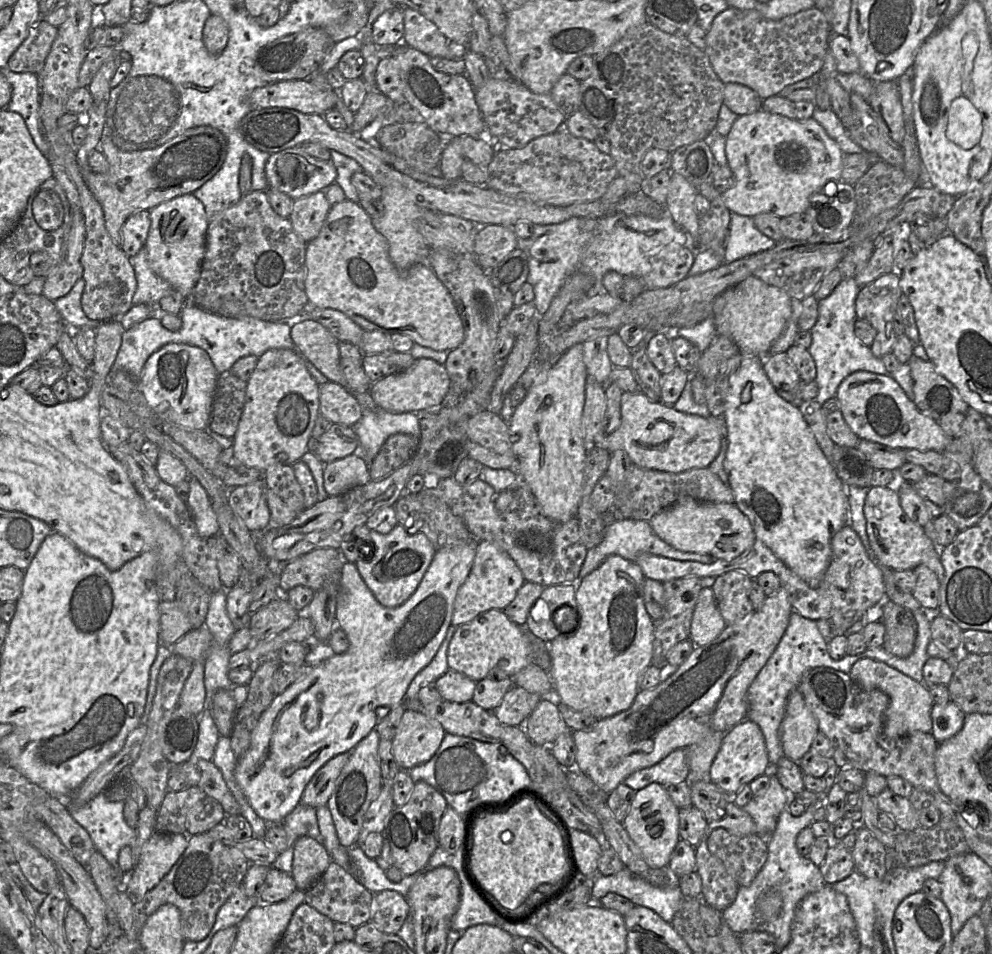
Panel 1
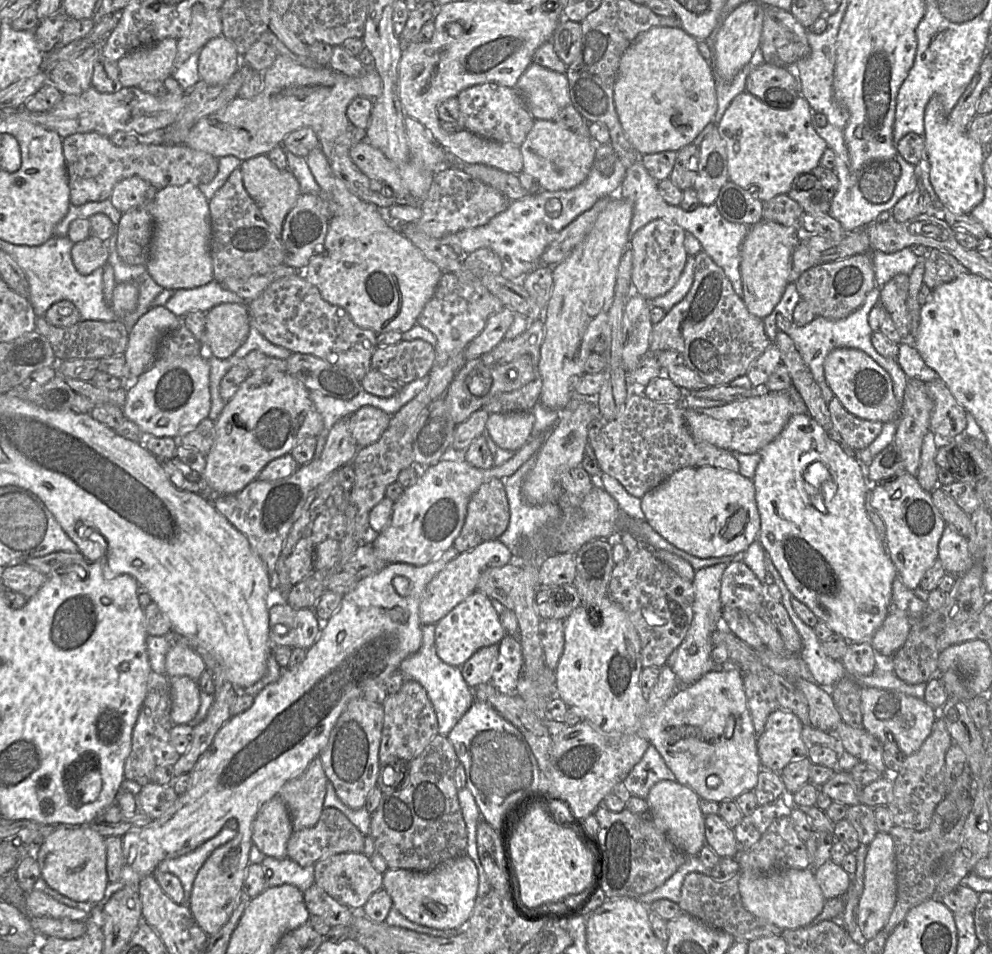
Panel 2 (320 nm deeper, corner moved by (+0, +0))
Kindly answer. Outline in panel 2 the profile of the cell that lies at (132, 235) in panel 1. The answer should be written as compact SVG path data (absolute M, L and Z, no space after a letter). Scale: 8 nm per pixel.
M138 176L119 181L109 197L112 205L122 214L152 199L157 189Z

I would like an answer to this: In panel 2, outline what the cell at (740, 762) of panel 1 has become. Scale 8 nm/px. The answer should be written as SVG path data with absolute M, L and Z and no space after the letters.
M776 709L767 718L763 733L757 737L757 751L764 769L780 773L791 761L805 758L809 746L801 736L803 724L791 711Z

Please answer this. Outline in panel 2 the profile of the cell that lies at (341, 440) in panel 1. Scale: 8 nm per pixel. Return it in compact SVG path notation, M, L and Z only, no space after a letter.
M366 405L348 417L349 429L357 446L363 448L377 441L389 425L392 415Z

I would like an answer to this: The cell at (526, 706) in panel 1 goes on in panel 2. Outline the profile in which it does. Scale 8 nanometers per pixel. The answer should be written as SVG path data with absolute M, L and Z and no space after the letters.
M561 619L540 620L539 638L544 653L544 663L555 670L564 648L564 621Z

